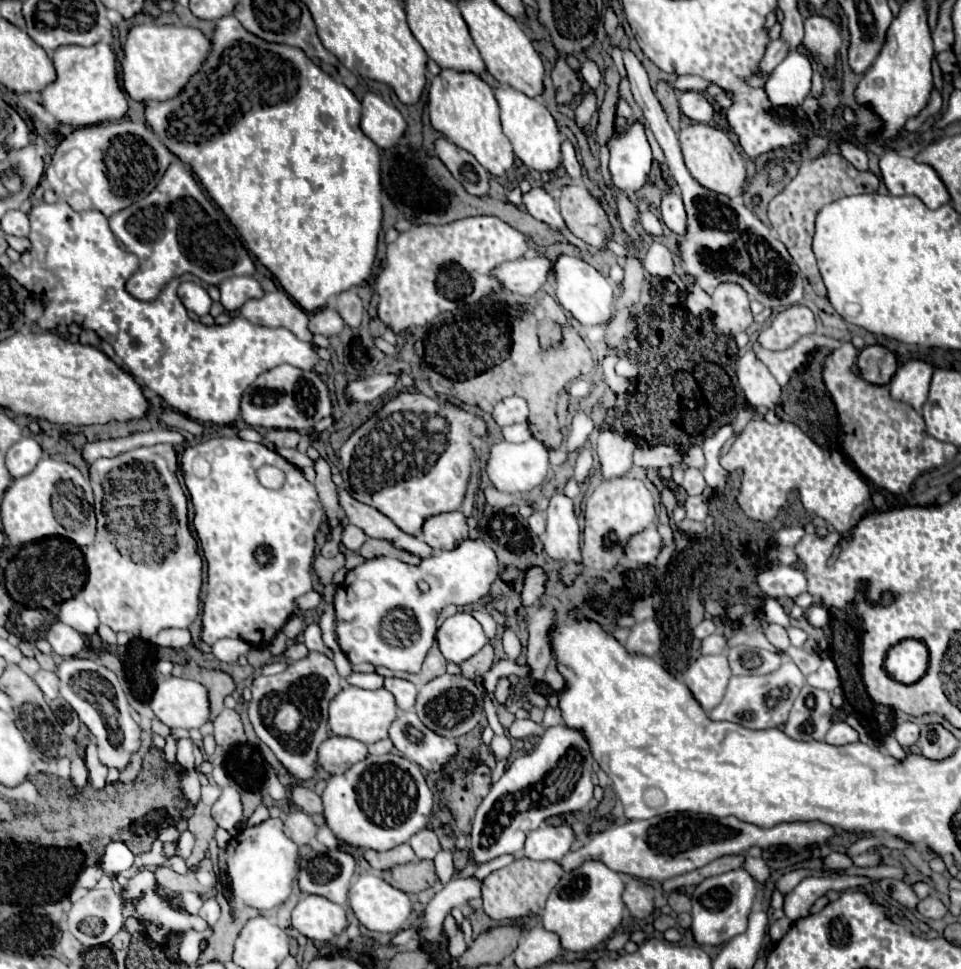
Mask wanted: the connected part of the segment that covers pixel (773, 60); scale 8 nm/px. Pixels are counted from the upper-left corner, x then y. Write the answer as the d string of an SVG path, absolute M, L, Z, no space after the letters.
M775 39L767 45L767 51L765 51L765 57L761 61L761 73L771 73L785 57L789 55L789 47L787 43L783 43L783 39Z

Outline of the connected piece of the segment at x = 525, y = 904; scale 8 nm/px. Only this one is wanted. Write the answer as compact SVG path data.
M515 859L511 865L493 871L487 879L483 879L483 909L491 919L517 919L543 911L545 907L545 889L547 893L555 887L561 877L561 867L555 861L531 861L531 859Z

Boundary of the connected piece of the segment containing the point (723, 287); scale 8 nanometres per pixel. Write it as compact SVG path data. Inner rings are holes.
M721 283L713 293L713 323L729 337L747 331L753 325L749 295L737 283Z

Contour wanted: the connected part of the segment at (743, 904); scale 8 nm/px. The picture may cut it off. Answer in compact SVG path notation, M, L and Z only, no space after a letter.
M735 869L699 883L691 895L691 933L697 945L721 945L747 929L747 915L755 899L755 881L745 869Z

